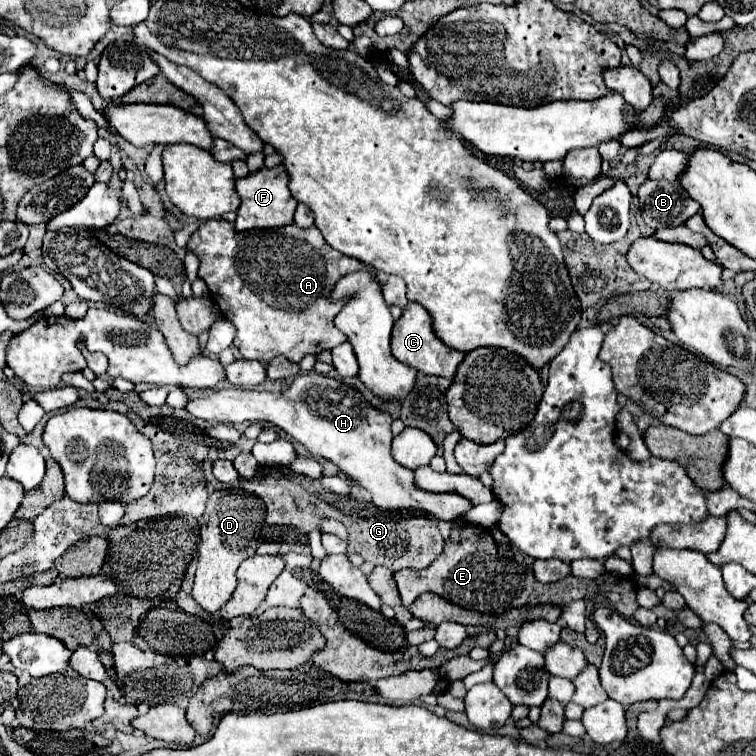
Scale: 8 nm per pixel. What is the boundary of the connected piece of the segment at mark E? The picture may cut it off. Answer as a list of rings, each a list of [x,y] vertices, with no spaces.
[[[440,521],[440,533],[446,545],[444,545],[444,553],[430,567],[420,571],[400,569],[394,573],[394,581],[398,585],[404,607],[410,607],[412,601],[416,601],[426,591],[436,593],[458,607],[472,609],[484,615],[500,615],[512,607],[526,607],[526,605],[534,607],[534,605],[558,603],[558,597],[562,597],[562,581],[540,585],[532,577],[530,563],[522,559],[514,559],[512,555],[500,553],[492,535],[482,527],[464,523],[460,543],[452,543],[450,531],[454,529],[454,525],[456,523],[452,521]]]

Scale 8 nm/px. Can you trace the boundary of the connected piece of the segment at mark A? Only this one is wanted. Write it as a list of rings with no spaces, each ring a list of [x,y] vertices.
[[[208,219],[190,235],[188,249],[194,251],[200,259],[198,277],[206,281],[210,297],[220,307],[222,315],[230,319],[238,329],[234,347],[242,353],[244,359],[258,359],[262,363],[268,363],[276,355],[300,363],[302,357],[308,353],[318,355],[324,349],[334,349],[336,345],[348,341],[348,337],[334,325],[334,317],[344,303],[330,301],[330,289],[336,287],[338,279],[352,271],[364,269],[376,275],[376,269],[372,265],[366,265],[332,249],[324,241],[320,229],[314,225],[308,229],[300,229],[292,223],[276,229],[252,229],[238,233],[234,225],[224,219]]]

